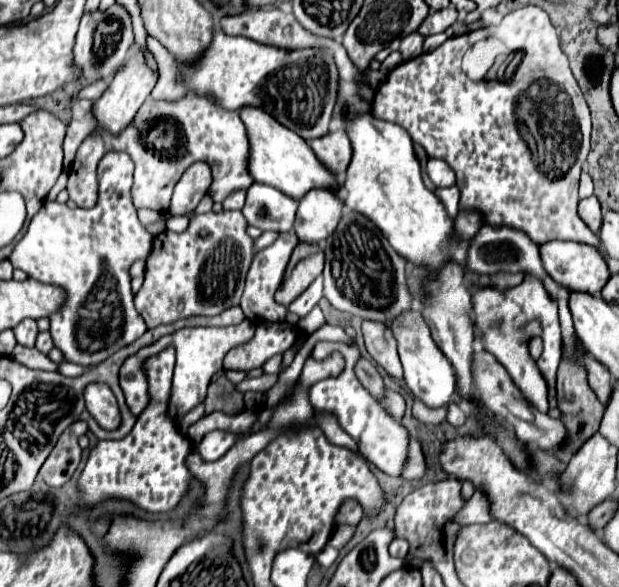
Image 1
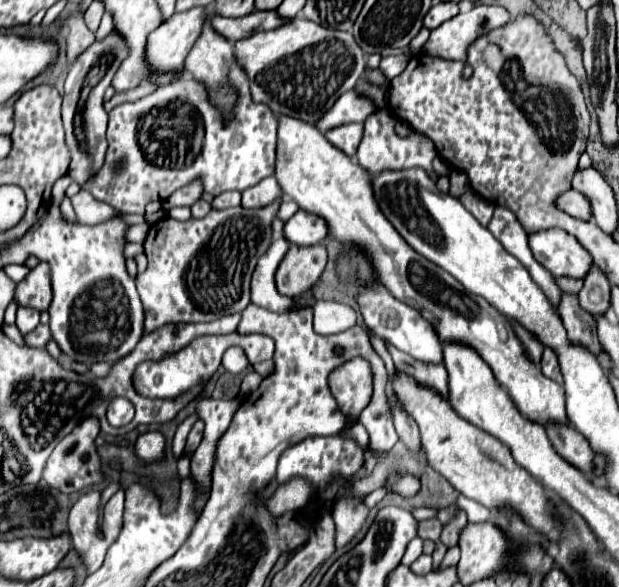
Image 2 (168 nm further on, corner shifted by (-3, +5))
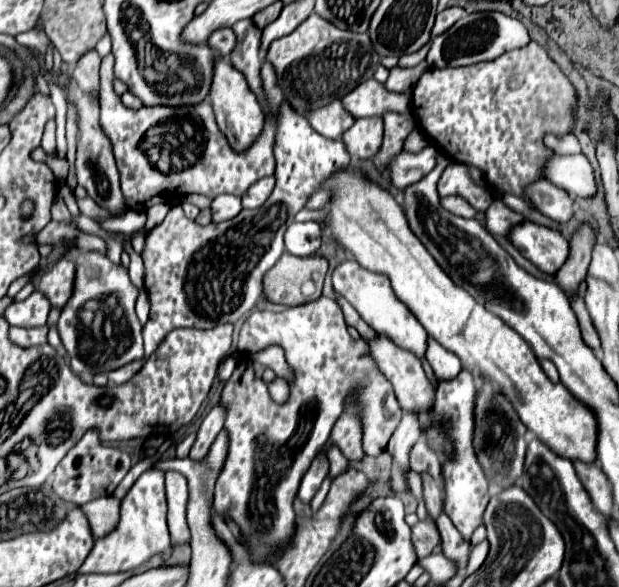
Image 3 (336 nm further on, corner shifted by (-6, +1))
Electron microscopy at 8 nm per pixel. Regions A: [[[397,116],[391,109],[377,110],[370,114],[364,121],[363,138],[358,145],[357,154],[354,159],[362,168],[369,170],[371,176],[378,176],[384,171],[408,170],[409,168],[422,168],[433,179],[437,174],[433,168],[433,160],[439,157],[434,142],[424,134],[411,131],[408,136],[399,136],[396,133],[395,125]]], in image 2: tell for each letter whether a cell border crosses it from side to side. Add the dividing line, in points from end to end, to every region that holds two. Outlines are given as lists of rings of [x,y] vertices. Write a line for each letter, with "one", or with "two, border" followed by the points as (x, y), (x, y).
A: one

